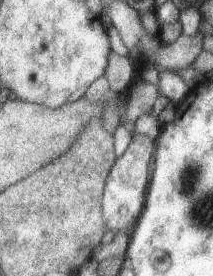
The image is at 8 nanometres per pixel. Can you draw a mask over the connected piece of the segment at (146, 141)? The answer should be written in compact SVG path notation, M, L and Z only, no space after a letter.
M136 134L128 150L114 162L103 191L103 218L107 231L132 235L137 221L142 217L150 182L150 162L154 154L155 140L150 136Z

